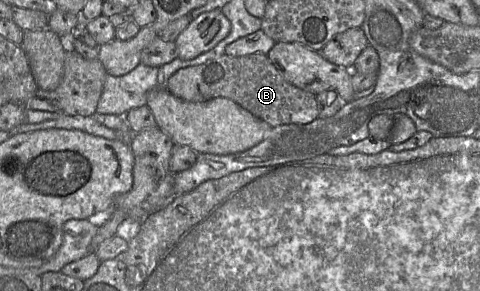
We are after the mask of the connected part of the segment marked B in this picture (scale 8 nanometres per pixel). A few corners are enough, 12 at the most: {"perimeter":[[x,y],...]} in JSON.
{"perimeter":[[263,53],[181,68],[166,89],[229,98],[271,127],[319,116]]}

